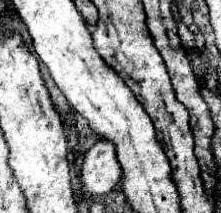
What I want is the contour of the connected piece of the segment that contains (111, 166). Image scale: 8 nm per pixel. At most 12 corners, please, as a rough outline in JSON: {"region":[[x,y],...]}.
{"region":[[98,141],[82,155],[80,181],[100,197],[120,181],[112,143]]}

